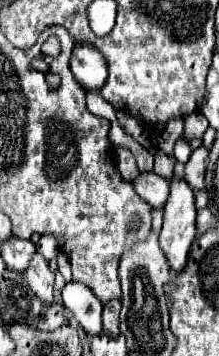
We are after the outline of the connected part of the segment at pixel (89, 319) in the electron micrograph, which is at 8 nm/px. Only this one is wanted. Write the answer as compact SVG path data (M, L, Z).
M67 282L61 294L63 294L65 308L79 322L79 326L85 330L85 334L97 336L97 332L103 332L103 326L101 326L103 304L85 284Z

